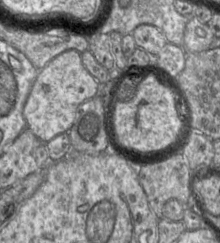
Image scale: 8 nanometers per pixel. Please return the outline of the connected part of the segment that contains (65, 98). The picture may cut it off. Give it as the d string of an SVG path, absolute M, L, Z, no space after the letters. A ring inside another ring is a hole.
M66 50L39 70L23 108L29 129L45 144L55 136L68 132L74 123L79 105L99 95L99 82L88 72L77 50Z

